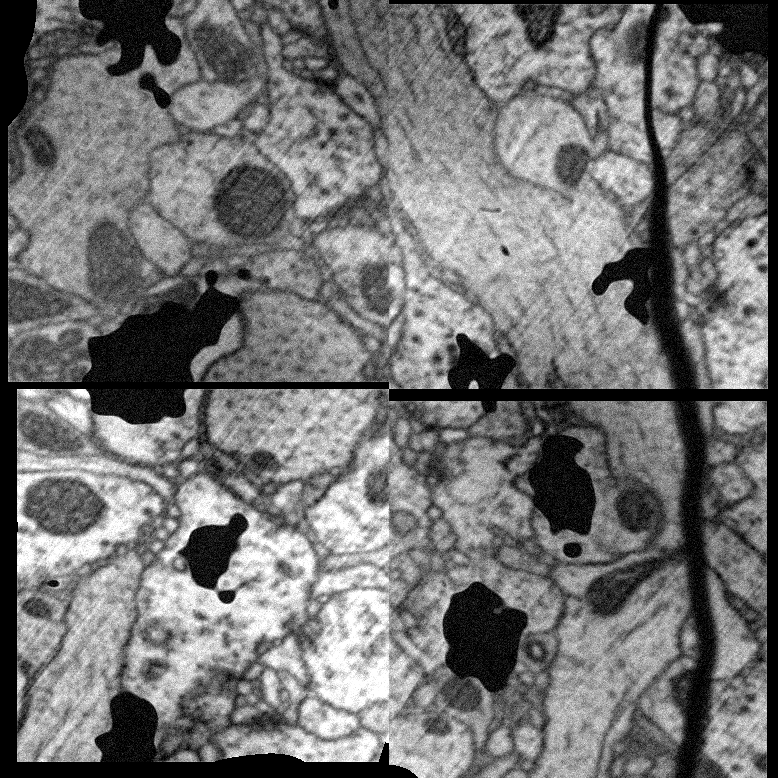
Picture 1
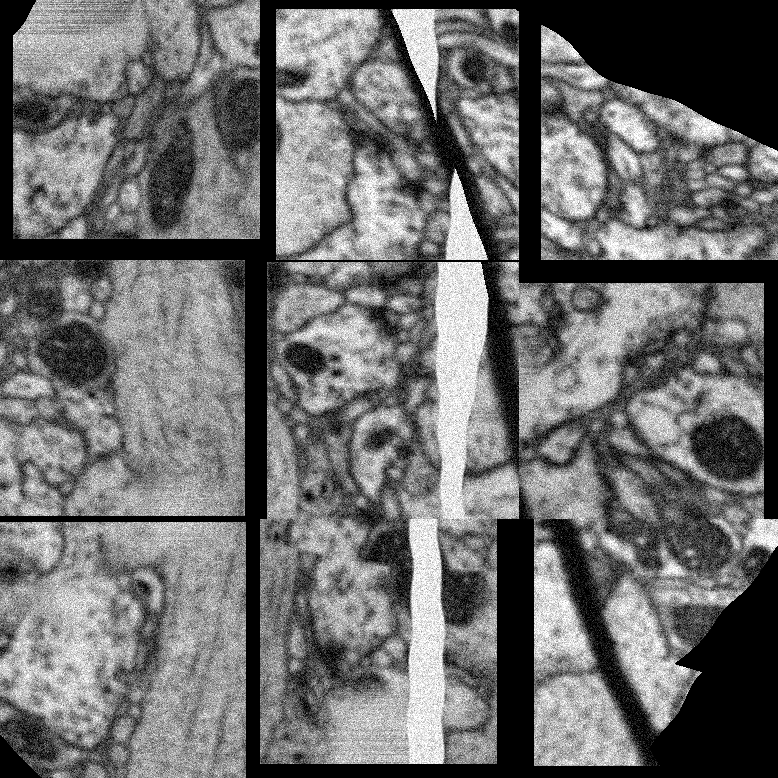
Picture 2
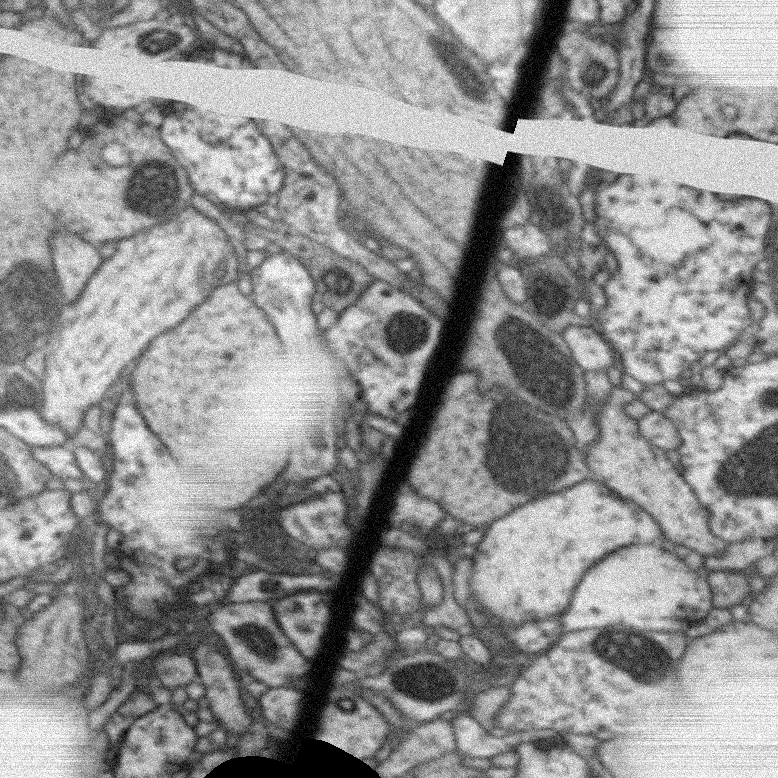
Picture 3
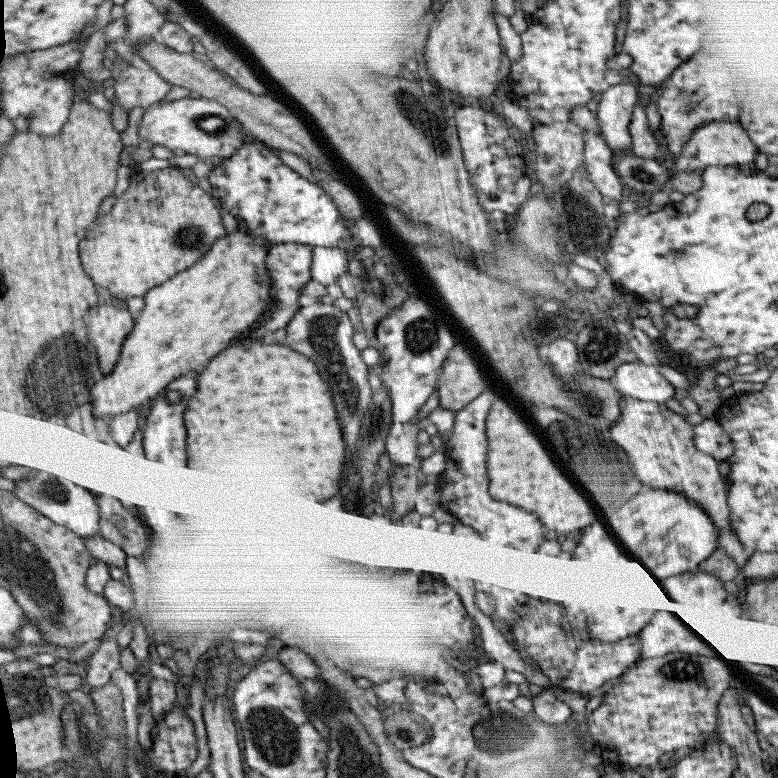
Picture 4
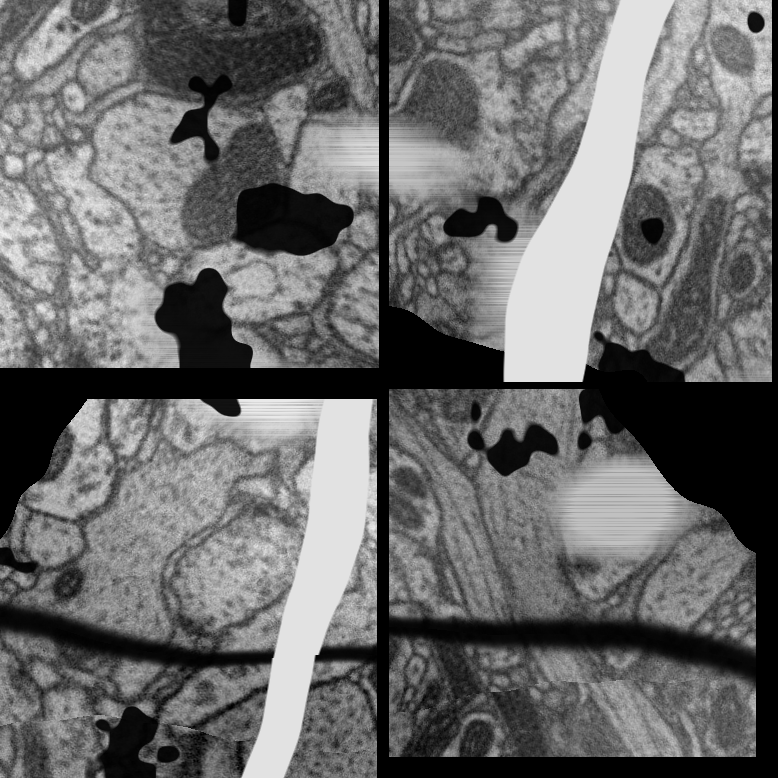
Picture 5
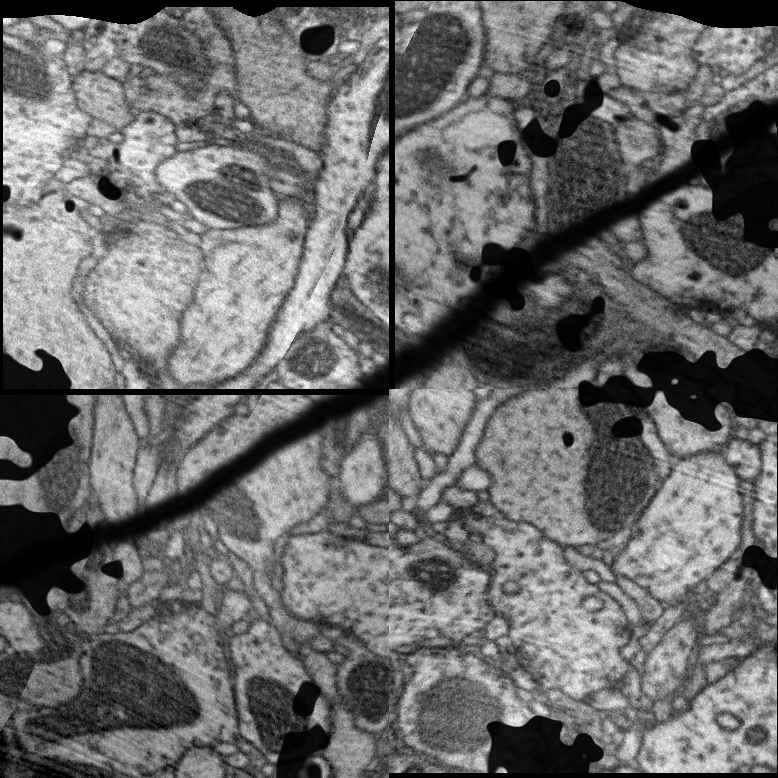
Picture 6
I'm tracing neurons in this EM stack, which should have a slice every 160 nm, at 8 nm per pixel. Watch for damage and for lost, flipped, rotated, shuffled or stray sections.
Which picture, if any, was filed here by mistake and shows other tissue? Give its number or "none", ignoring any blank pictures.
none

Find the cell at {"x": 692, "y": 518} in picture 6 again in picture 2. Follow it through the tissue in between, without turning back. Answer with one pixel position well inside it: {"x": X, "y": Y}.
{"x": 315, "y": 38}

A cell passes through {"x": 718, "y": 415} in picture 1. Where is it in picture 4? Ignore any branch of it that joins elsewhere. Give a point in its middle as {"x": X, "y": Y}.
{"x": 697, "y": 252}

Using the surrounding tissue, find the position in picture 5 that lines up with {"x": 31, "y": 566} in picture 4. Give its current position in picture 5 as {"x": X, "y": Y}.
{"x": 40, "y": 744}

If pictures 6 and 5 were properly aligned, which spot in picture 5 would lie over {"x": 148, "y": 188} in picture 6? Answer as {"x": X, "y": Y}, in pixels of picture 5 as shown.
{"x": 295, "y": 484}

